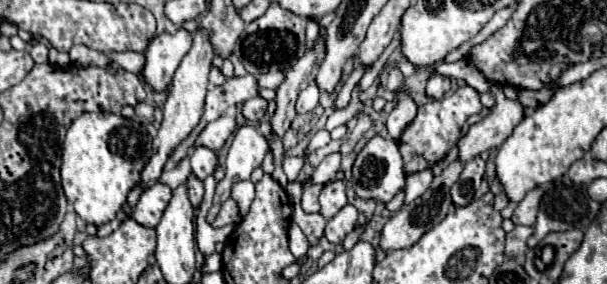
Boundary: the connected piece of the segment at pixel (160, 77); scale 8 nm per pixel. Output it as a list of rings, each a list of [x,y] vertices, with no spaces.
[[[179,27],[175,33],[163,31],[149,43],[149,49],[145,51],[147,65],[143,75],[151,89],[163,91],[171,83],[173,73],[179,67],[183,55],[189,51],[191,43],[193,35],[183,27]]]

